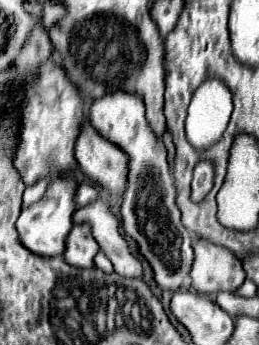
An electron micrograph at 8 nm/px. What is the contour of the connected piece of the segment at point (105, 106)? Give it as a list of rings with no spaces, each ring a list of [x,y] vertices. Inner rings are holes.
[[[122,90],[106,94],[92,104],[90,122],[106,140],[122,148],[122,152],[130,158],[128,186],[120,208],[124,232],[138,242],[140,254],[150,262],[158,286],[162,290],[178,290],[192,270],[192,234],[180,224],[182,214],[176,204],[176,186],[170,174],[168,152],[144,118],[144,102]]]

